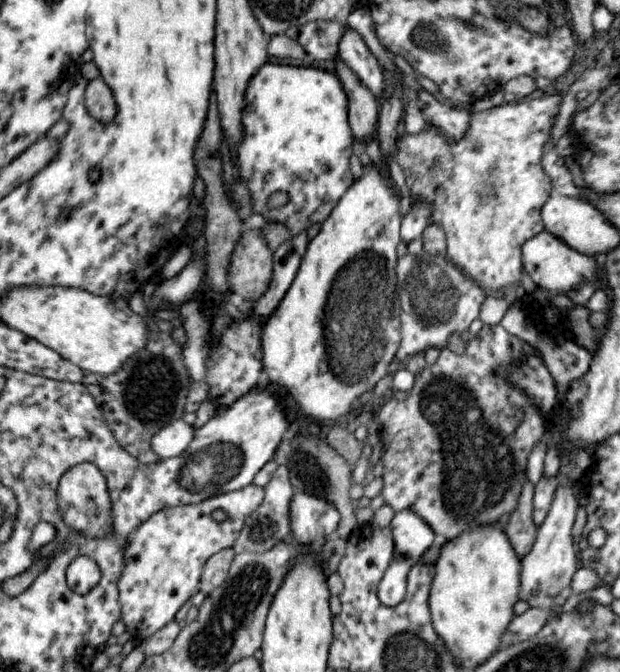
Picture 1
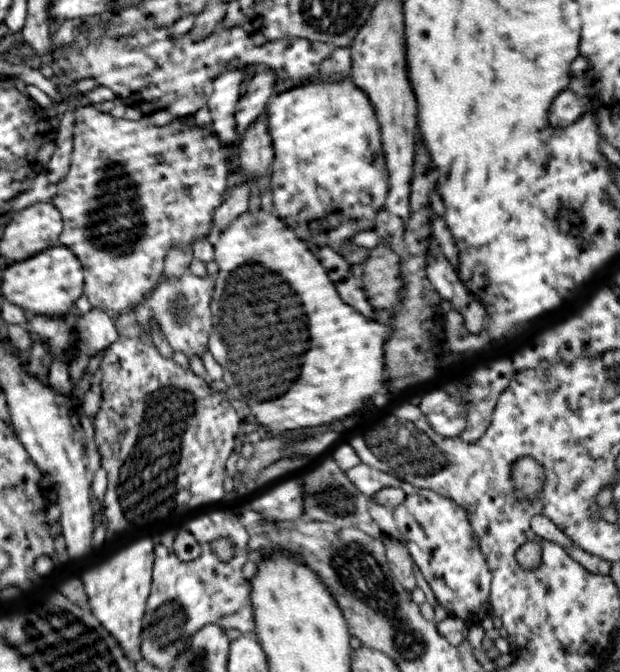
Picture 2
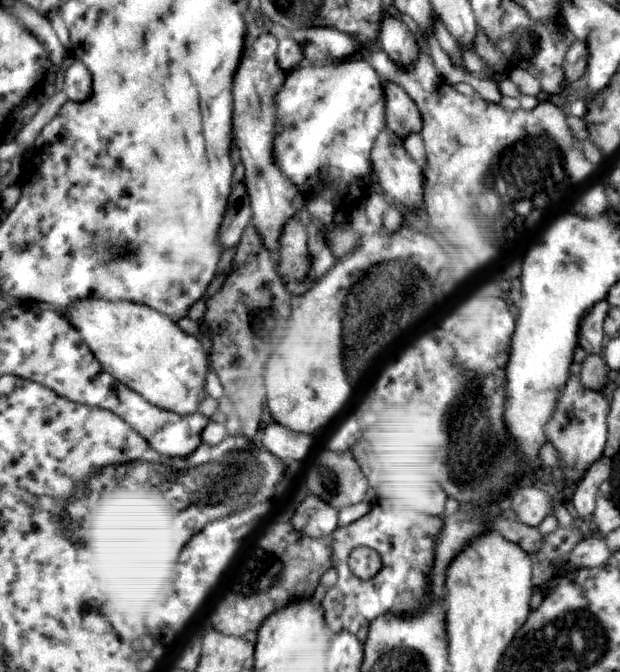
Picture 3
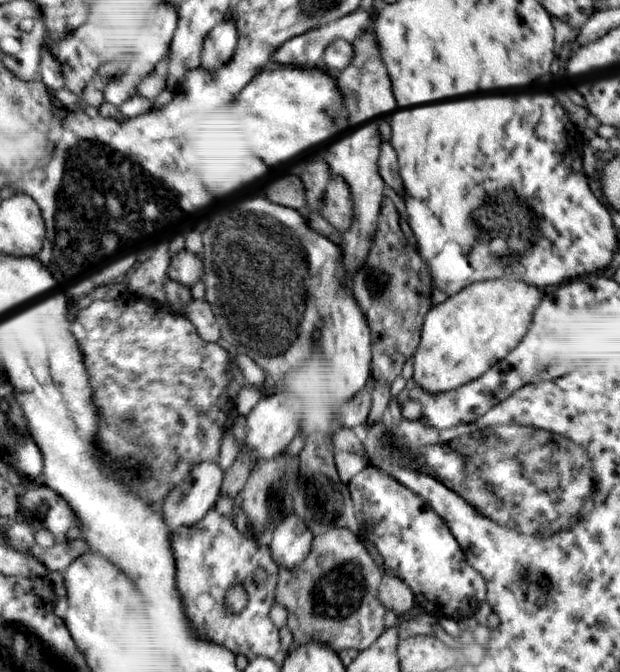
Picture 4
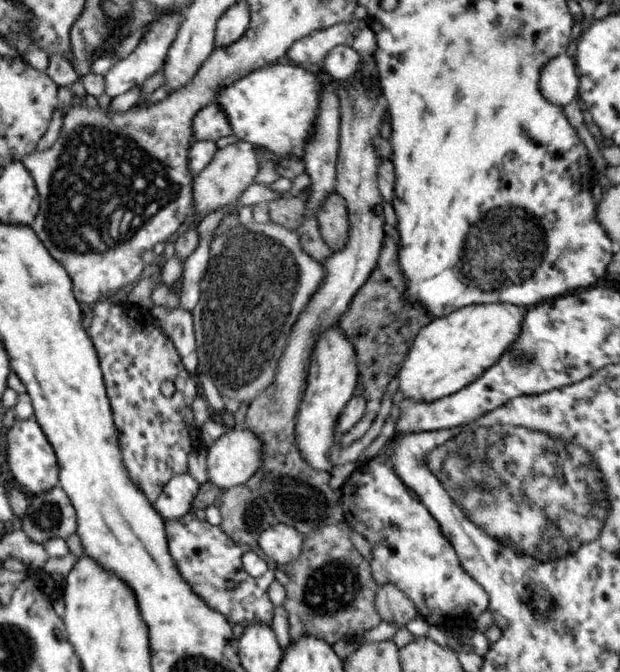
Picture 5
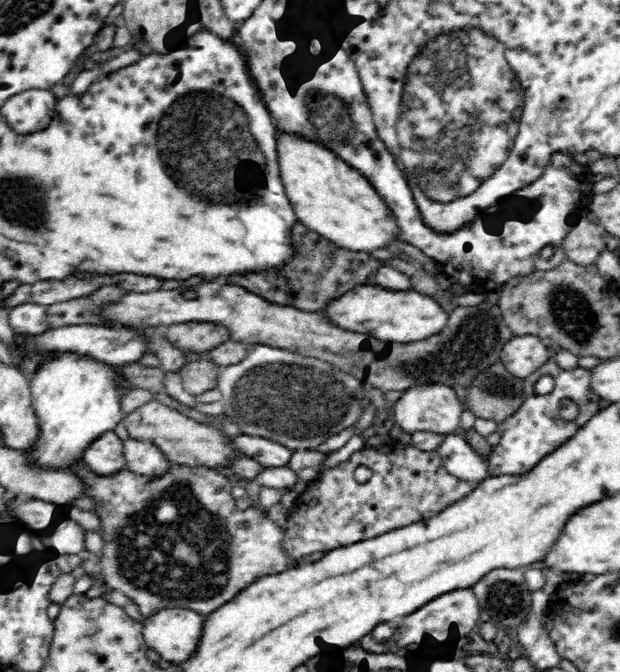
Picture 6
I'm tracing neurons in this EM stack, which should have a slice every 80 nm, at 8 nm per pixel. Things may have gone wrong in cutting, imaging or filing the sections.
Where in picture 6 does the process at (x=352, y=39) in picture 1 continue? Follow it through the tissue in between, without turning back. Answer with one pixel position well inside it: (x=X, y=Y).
(x=105, y=456)

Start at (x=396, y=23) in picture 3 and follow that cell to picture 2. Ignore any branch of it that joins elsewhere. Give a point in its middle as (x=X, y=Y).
(x=226, y=91)

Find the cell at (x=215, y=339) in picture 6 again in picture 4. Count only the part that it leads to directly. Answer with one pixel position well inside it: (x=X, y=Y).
(x=338, y=210)

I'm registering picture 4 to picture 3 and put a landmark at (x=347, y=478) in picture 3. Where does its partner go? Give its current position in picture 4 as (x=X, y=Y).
(x=268, y=485)

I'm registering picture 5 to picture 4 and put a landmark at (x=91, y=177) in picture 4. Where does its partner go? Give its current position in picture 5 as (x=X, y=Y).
(x=89, y=156)

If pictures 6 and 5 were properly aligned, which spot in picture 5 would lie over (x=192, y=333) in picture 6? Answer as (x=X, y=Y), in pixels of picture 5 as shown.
(x=330, y=211)

